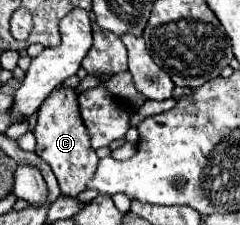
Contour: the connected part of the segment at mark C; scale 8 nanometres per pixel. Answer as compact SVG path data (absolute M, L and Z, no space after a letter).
M56 89L52 95L42 103L38 111L38 123L34 129L36 135L36 153L52 167L60 191L66 197L80 195L86 191L90 177L94 177L98 167L96 151L90 145L90 135L86 133L86 125L78 113L78 95L74 89Z

